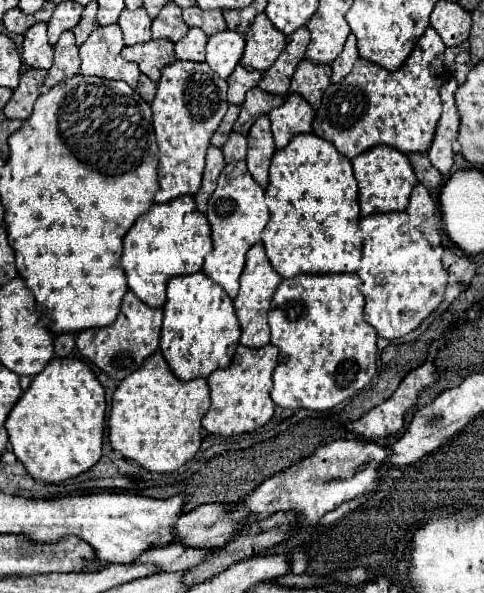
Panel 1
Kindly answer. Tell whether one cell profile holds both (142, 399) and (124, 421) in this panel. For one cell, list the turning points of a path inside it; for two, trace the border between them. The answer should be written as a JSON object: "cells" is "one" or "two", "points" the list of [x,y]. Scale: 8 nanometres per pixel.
{"cells":"one","points":[[128,399],[131,426]]}

